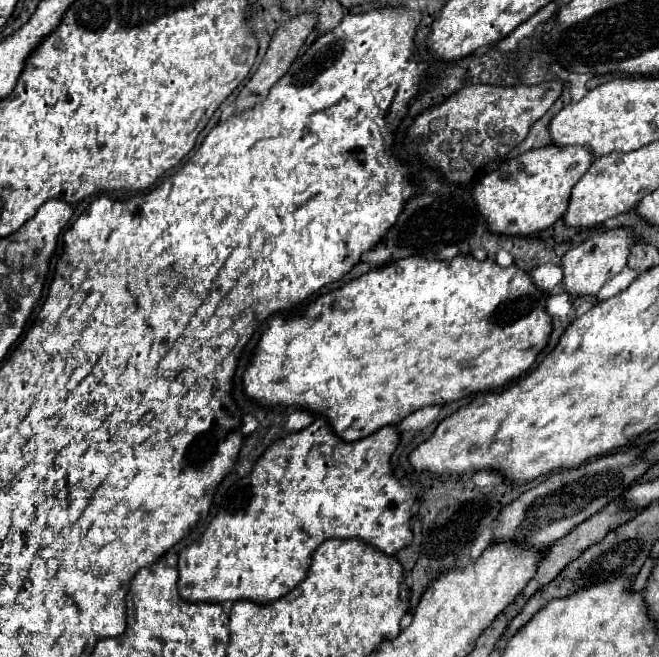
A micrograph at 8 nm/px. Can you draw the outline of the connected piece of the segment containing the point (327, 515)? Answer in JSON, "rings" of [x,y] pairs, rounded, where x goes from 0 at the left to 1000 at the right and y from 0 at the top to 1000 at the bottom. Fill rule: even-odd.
{"rings":[[[486,633],[467,651],[419,670],[392,697],[379,731],[361,731],[349,743],[310,816],[273,840],[270,901],[276,913],[331,919],[370,910],[385,916],[422,913],[467,877],[473,840],[498,819],[543,816],[589,846],[616,834],[625,825],[625,770],[637,740],[610,740],[598,728],[592,697],[604,676],[607,658],[601,648],[586,648],[540,673],[522,673]]]}

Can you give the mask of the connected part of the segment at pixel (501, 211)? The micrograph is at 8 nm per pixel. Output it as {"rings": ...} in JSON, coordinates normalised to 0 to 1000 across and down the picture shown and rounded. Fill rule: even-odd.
{"rings":[[[835,219],[825,225],[801,228],[777,244],[765,244],[750,262],[734,268],[731,277],[725,277],[719,283],[716,298],[747,353],[759,353],[768,359],[801,359],[801,356],[810,356],[810,353],[819,353],[819,350],[838,344],[847,332],[856,329],[862,307],[865,307],[868,286],[892,262],[898,244],[901,244],[901,237],[895,237],[895,225],[883,225],[883,222],[844,225],[841,219]]]}

